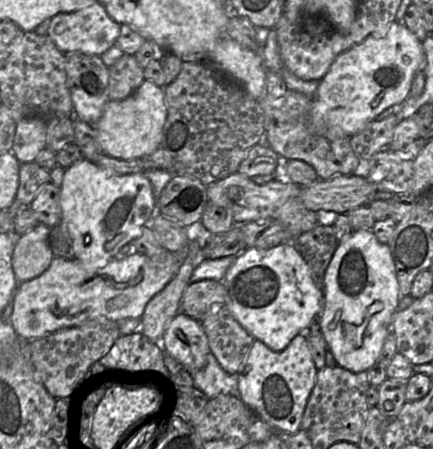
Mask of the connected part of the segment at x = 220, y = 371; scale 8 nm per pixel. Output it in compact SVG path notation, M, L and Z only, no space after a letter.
M211 351L207 355L205 366L196 372L190 373L193 377L194 387L201 390L209 399L220 394L240 398L238 389L239 374L226 372Z

